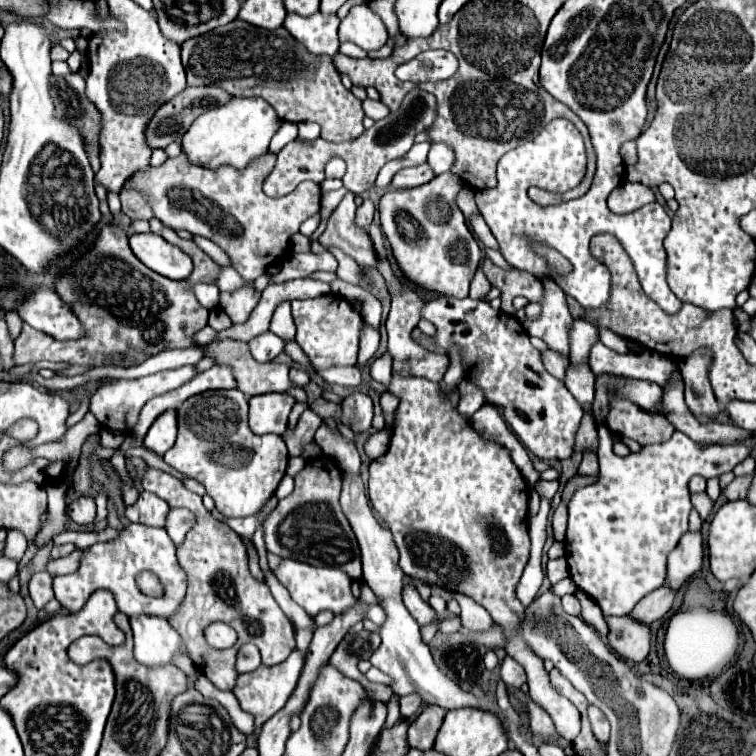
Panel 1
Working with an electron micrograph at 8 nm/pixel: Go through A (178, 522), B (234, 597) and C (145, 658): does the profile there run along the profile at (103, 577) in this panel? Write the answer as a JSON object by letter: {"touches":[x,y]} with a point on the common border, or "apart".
{"A":{"touches":[171,538]},"B":{"touches":[186,584]},"C":{"touches":[149,615]}}

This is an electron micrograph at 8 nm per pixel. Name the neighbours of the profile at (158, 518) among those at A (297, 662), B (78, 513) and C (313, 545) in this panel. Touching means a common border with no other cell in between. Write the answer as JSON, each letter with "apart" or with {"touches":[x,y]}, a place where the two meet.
{"A":"apart","B":"apart","C":"apart"}

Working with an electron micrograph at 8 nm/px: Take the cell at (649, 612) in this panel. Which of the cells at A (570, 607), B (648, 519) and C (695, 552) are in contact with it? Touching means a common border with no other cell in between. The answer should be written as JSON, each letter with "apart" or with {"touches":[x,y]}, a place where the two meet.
{"A":"apart","B":{"touches":[645,595]},"C":{"touches":[671,586]}}

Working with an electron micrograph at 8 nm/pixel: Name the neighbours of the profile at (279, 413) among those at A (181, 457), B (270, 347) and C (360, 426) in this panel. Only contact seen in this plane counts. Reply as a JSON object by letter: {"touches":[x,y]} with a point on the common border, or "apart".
{"A":{"touches":[252,430]},"B":"apart","C":"apart"}

